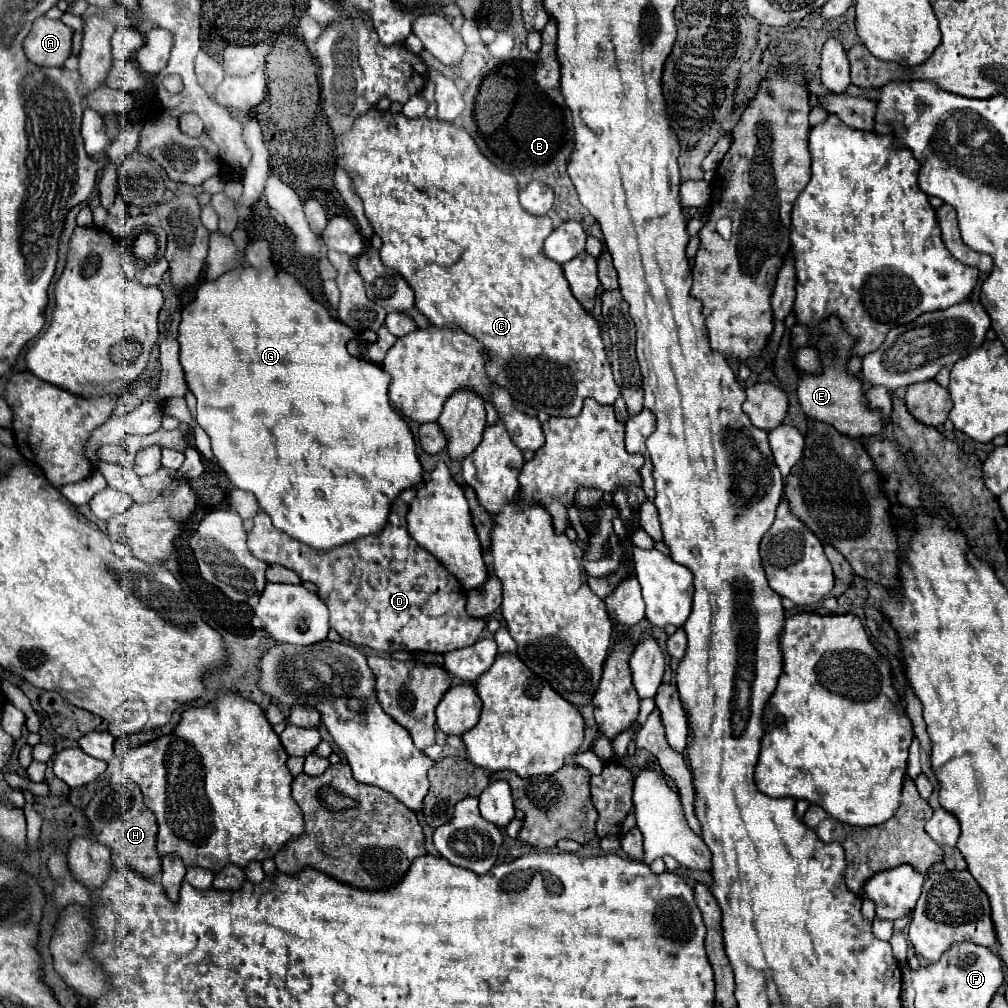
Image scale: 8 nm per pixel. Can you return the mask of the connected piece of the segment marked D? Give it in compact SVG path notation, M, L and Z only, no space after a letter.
M395 499L393 507L391 507L389 523L387 523L387 527L385 527L385 531L383 531L381 535L373 535L373 537L369 537L369 539L357 539L357 543L349 543L349 547L337 547L337 551L325 551L325 553L313 551L311 547L305 547L303 543L297 543L297 541L291 539L289 535L277 531L277 529L273 527L269 515L265 515L263 511L259 511L259 513L255 515L255 527L253 527L253 531L249 533L247 547L249 547L249 551L251 551L257 559L265 561L267 565L273 565L273 563L283 565L283 567L287 567L287 569L293 569L301 579L307 579L307 581L315 583L321 601L323 601L323 603L327 605L327 609L329 609L329 615L331 615L331 617L329 617L329 625L331 625L343 639L347 639L347 641L351 641L351 643L355 643L355 645L369 647L369 649L379 651L379 653L395 653L395 651L409 651L409 653L413 653L413 651L423 651L423 653L441 653L441 655L445 655L445 653L449 653L449 651L455 651L455 649L463 649L463 647L473 645L473 643L479 639L479 635L483 633L483 629L485 629L485 621L483 621L483 619L473 619L473 617L469 617L469 615L465 613L465 591L463 591L461 583L459 583L431 553L427 553L423 547L417 545L417 541L411 539L411 535L409 535L409 531L407 531L407 505L405 505L401 499Z

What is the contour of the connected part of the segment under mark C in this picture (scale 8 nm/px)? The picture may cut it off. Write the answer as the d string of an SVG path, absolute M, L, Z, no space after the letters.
M371 109L365 115L359 115L355 119L355 127L351 127L349 131L341 133L335 137L333 143L333 163L337 167L343 167L347 171L347 175L353 181L353 189L357 193L357 197L363 201L363 209L365 209L365 217L369 219L375 235L381 237L383 247L381 247L381 261L395 269L407 283L409 287L415 291L415 307L435 325L435 327L461 327L461 331L465 331L467 335L475 337L487 351L487 363L485 363L485 371L489 375L489 379L507 389L509 395L515 401L527 403L529 407L533 407L535 411L543 411L547 415L555 415L555 417L577 417L581 413L583 407L583 399L593 397L599 405L613 405L613 401L619 397L619 387L613 381L611 375L611 363L607 359L605 353L605 345L601 339L601 329L599 323L577 303L577 299L573 297L567 279L563 277L563 269L557 267L557 263L549 263L549 259L545 259L543 253L543 241L551 235L553 225L551 219L545 217L535 217L529 215L521 203L519 203L519 187L515 177L509 177L509 173L501 171L497 165L493 165L477 147L477 143L473 141L473 137L463 129L457 127L453 123L445 123L439 119L401 119L403 123L399 123L393 117L385 117L383 113L377 113L375 109Z

